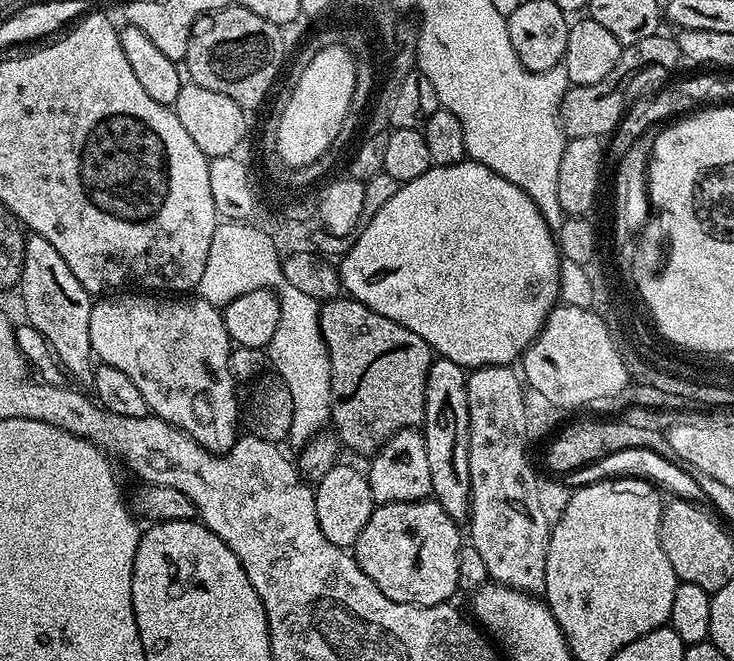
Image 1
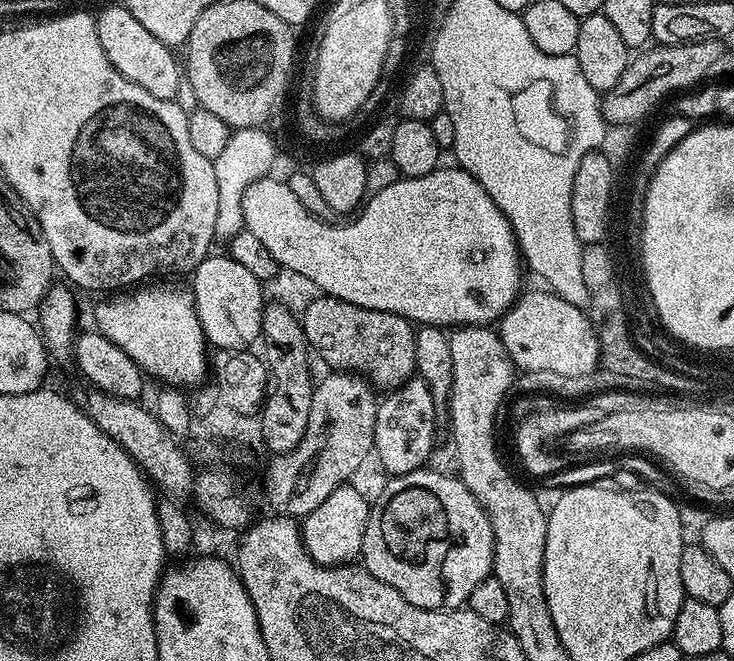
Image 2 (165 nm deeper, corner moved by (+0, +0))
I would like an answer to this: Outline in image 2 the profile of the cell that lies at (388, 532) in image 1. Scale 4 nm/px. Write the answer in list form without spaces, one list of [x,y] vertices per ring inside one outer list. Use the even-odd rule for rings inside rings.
[[[425,466],[410,474],[385,479],[384,489],[377,494],[376,501],[371,501],[368,509],[364,541],[360,547],[362,567],[371,576],[386,582],[386,586],[394,586],[406,602],[431,612],[465,607],[474,586],[492,575],[494,534],[490,518],[464,481],[452,476]]]

